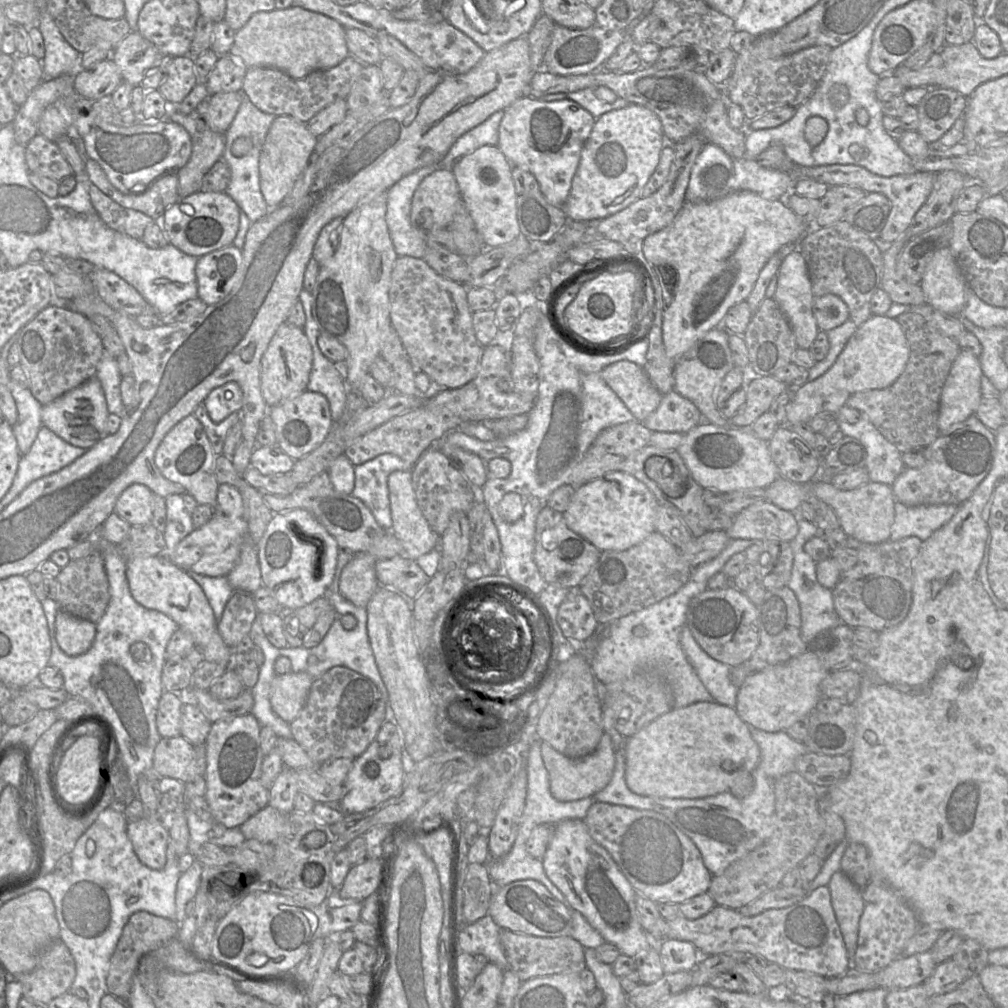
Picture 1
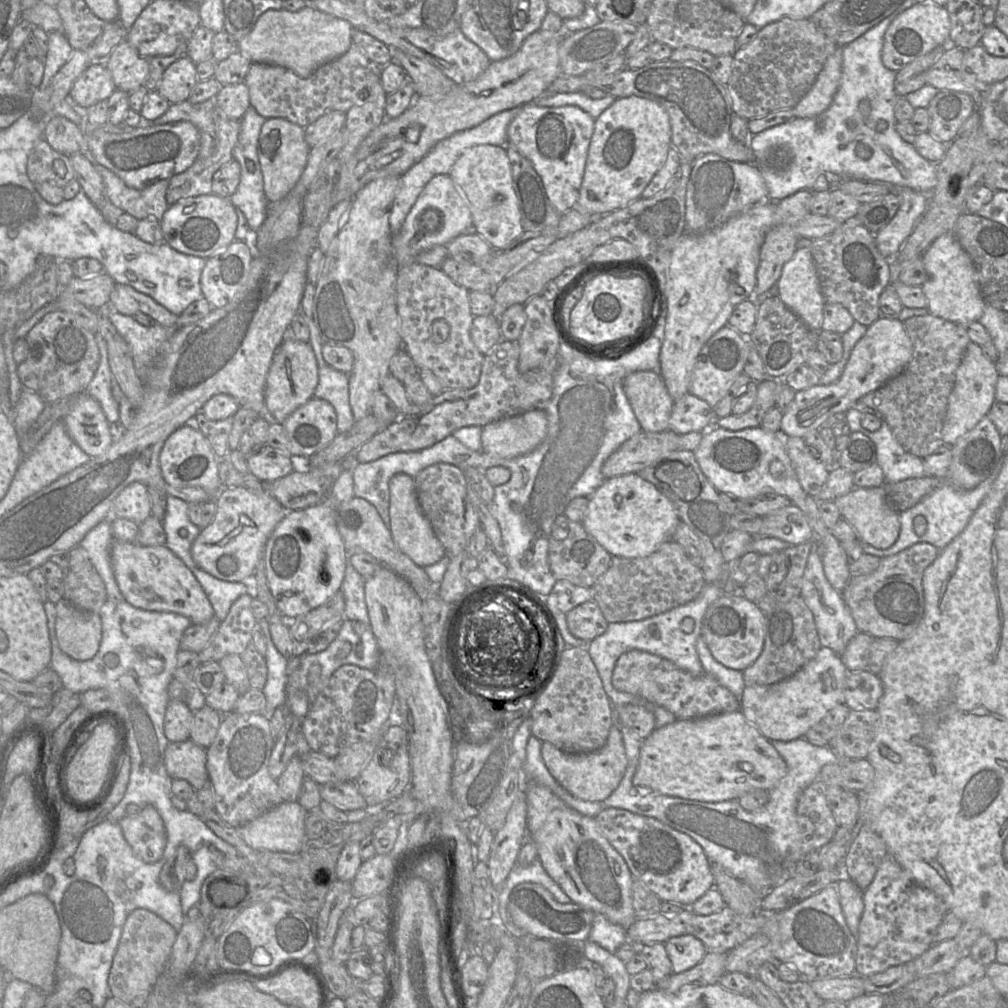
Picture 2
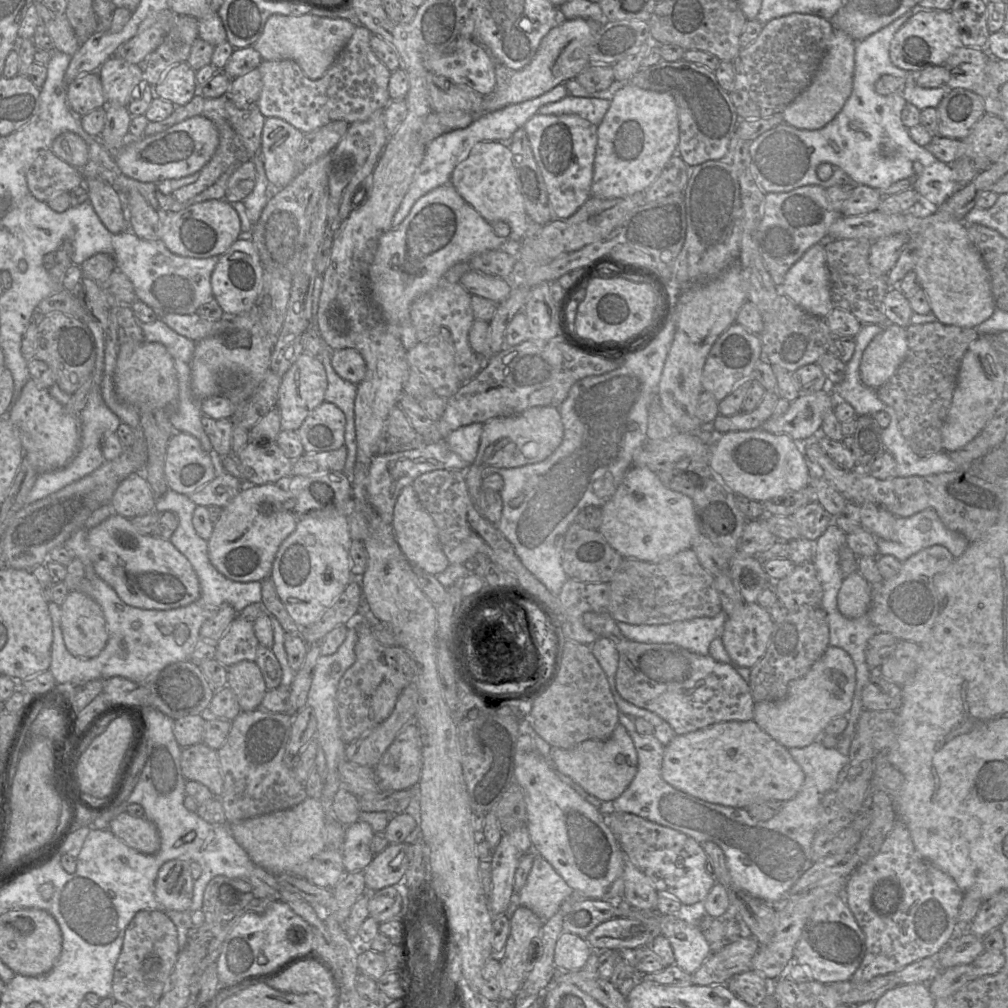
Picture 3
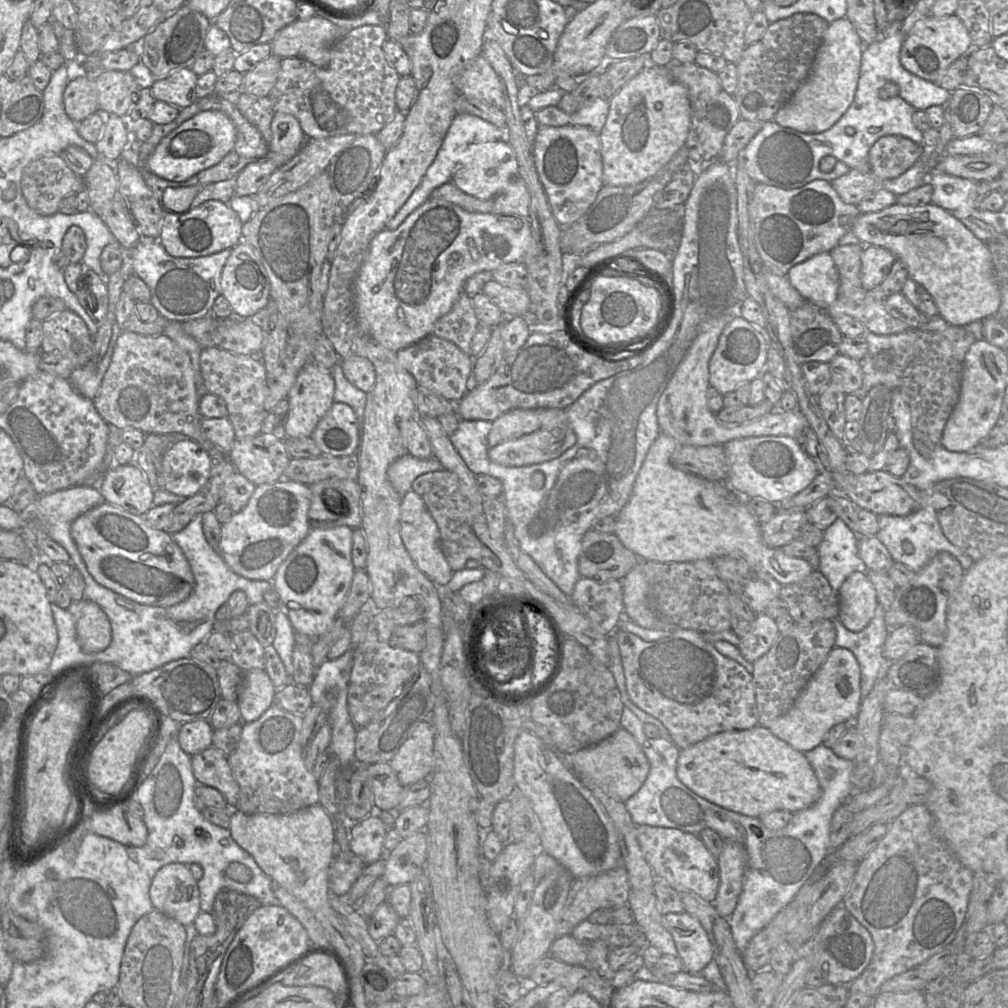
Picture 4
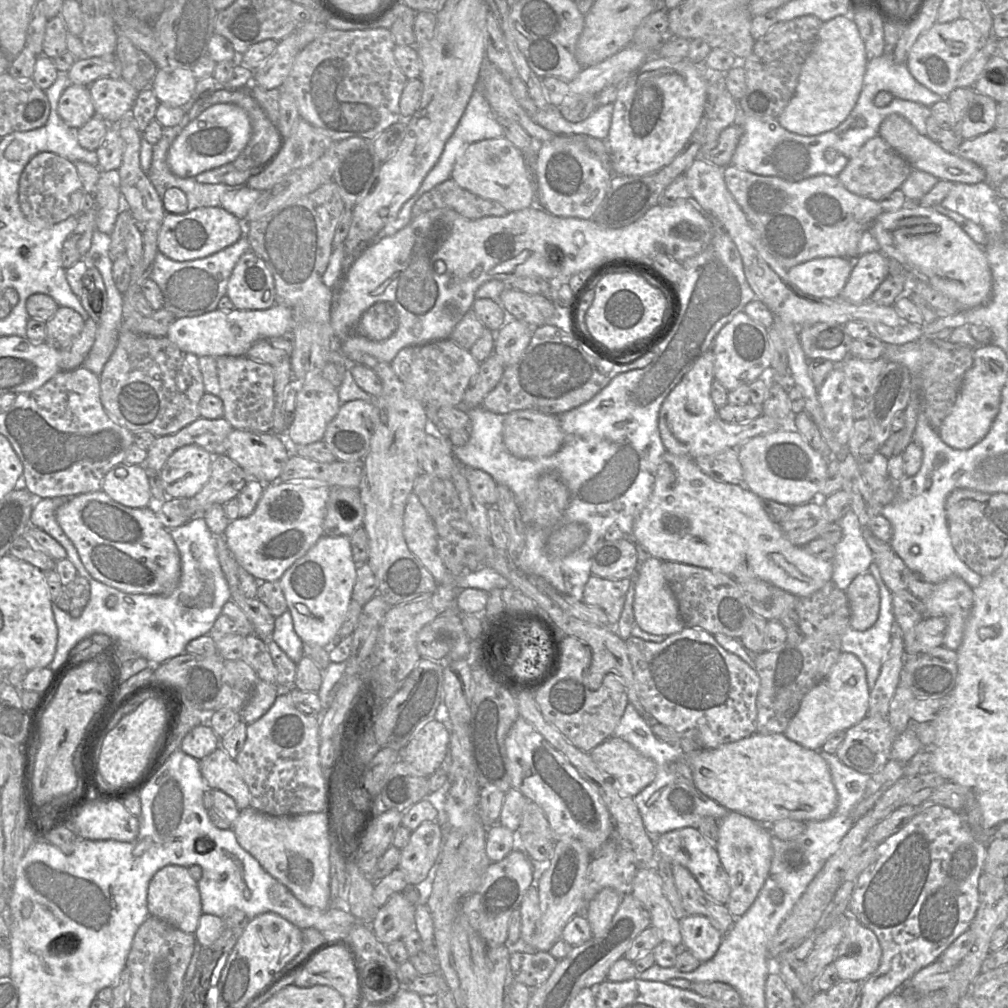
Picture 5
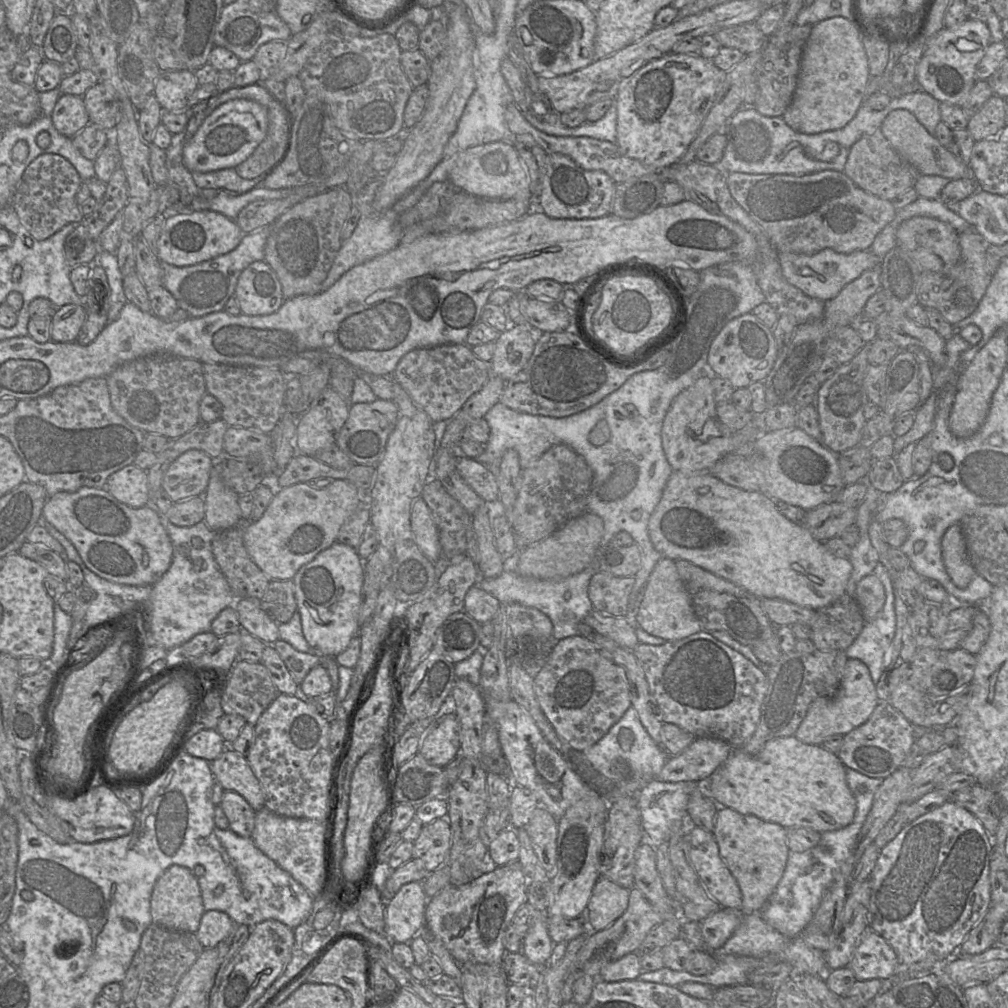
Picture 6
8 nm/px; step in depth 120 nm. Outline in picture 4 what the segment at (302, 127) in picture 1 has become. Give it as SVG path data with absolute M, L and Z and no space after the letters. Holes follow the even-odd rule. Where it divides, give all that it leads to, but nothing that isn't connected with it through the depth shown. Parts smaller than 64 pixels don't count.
M275 112L271 122L272 141L265 156L283 165L293 158L306 142L299 121L291 114Z

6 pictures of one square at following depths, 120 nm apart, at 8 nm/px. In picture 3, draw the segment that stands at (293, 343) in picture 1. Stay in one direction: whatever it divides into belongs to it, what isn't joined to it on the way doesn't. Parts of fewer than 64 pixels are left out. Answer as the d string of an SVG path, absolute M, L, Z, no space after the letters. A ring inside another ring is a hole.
M303 352L284 374L279 387L276 408L280 414L281 430L297 431L305 418L325 401L327 386L326 372L320 359Z

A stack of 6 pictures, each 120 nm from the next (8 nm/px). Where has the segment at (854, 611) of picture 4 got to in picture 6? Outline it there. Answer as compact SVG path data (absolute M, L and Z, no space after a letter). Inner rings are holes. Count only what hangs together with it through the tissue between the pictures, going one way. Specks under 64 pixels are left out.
M867 575L857 584L855 599L860 606L865 623L870 622L884 606L884 585L876 575Z

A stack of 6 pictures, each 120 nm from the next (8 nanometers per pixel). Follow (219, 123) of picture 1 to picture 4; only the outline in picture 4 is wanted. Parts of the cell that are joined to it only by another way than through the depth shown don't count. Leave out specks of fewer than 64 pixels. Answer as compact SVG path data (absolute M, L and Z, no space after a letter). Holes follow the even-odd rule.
M271 54L259 62L254 69L244 73L241 91L257 97L268 96L277 81L280 62L281 58Z

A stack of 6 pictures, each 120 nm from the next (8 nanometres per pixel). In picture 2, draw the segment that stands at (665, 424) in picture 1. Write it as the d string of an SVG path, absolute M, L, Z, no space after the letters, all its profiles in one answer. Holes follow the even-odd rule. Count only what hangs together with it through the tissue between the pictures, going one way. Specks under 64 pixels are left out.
M686 393L673 402L668 430L681 435L717 428L713 408L704 400Z

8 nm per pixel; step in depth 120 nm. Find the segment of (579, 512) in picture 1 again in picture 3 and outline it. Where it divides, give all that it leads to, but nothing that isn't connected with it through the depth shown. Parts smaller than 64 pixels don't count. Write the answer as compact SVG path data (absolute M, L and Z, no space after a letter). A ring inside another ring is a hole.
M632 466L627 471L613 496L601 506L601 512L602 522L598 531L624 559L661 562L690 548L694 536L700 533L691 498L665 487L657 474L644 466Z

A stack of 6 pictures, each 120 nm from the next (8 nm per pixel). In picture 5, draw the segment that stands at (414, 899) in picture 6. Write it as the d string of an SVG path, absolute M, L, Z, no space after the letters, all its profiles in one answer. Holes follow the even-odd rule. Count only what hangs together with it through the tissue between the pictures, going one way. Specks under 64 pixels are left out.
M402 892L392 894L370 924L376 938L385 945L402 939L415 929L415 909Z

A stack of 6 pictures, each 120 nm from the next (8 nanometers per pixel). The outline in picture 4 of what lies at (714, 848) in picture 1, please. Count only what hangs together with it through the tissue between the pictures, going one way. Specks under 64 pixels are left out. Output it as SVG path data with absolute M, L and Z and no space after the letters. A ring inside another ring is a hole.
M624 706L620 718L620 727L626 729L635 738L650 764L650 770L644 784L632 797L624 802L625 807L636 825L678 828L697 835L703 829L710 828L715 830L724 841L737 842L745 848L747 853L747 868L744 875L743 887L737 905L732 915L728 918L734 943L741 954L746 949L749 941L758 932L768 926L776 915L794 899L799 889L832 851L830 845L831 820L834 813L854 791L851 783L854 763L850 760L840 758L831 748L828 748L823 743L810 751L804 752L819 781L821 796L810 807L793 813L792 819L786 827L780 830L770 830L759 818L740 814L716 805L700 797L684 785L678 779L676 773L680 749L672 741L662 737L655 739L648 738L644 733L643 725L636 715ZM827 767L835 770L834 776L830 779L824 773Z

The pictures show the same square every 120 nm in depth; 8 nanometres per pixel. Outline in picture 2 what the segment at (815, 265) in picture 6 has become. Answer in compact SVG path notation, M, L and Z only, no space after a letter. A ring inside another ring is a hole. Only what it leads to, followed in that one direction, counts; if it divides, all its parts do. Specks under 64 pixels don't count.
M810 247L797 249L782 268L777 295L813 332L822 331L825 300Z

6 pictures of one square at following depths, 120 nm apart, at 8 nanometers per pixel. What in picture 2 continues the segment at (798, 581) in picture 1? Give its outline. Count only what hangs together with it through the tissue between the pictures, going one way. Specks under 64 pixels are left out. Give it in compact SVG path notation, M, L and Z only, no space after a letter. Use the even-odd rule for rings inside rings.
M815 533L810 542L812 542L812 549L803 574L800 597L803 598L813 613L821 646L828 647L840 655L845 650L849 641L858 633L858 628L841 593L832 587L824 574L823 561L817 553L815 546L816 543L821 541Z

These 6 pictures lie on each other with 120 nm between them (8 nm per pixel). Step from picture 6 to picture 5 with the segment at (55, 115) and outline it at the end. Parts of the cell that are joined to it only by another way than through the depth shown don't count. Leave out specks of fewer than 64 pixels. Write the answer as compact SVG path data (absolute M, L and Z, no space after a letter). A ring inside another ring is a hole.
M68 84L59 98L57 112L73 130L82 127L96 115L89 86Z

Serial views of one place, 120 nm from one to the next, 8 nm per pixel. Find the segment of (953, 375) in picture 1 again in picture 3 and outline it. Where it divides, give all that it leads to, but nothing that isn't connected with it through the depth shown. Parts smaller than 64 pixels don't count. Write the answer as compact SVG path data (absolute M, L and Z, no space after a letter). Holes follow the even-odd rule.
M979 337L970 344L962 358L957 386L942 427L944 451L953 452L974 440L983 431L1005 397L1005 368L999 361L999 353L985 337Z

